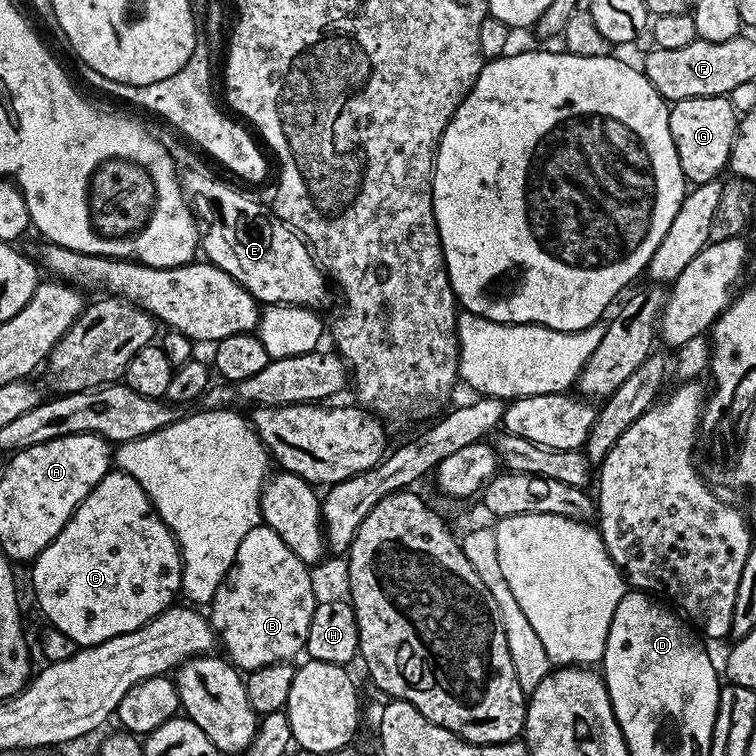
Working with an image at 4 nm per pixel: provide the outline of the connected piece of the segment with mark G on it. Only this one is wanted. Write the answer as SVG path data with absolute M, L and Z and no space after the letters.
M699 96L675 101L668 121L685 181L693 185L713 183L716 175L728 168L738 127L738 113L727 96Z

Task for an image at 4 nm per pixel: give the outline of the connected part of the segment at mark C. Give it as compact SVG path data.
M109 470L102 478L102 482L98 482L98 486L94 486L94 490L90 490L90 494L76 507L76 513L68 519L66 526L58 534L58 538L54 538L54 542L50 542L50 546L46 546L46 550L42 550L42 554L36 557L31 568L32 588L36 591L36 604L44 611L44 616L48 619L47 623L53 628L62 630L62 634L74 638L74 642L80 648L92 648L95 644L101 644L110 638L118 638L118 634L130 634L130 630L138 630L146 622L153 620L155 616L161 616L167 608L173 607L175 600L172 599L181 591L181 556L176 537L156 512L146 490L130 474L119 470Z

